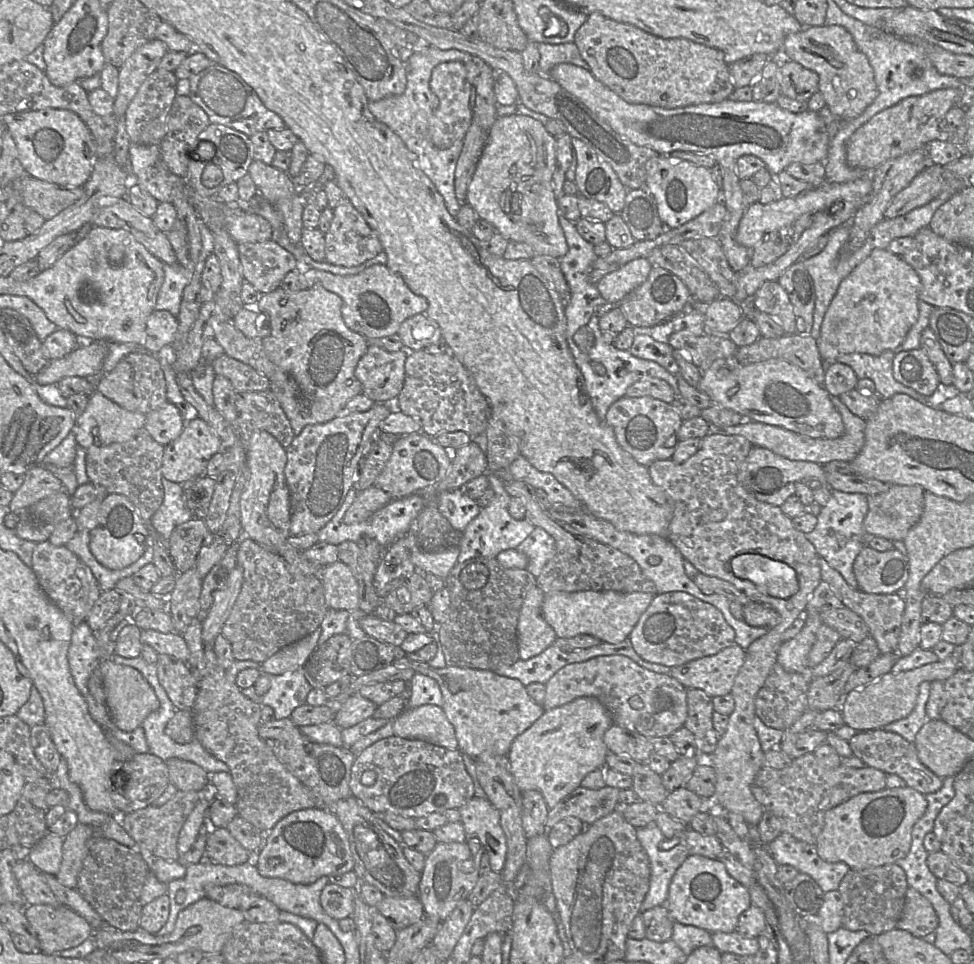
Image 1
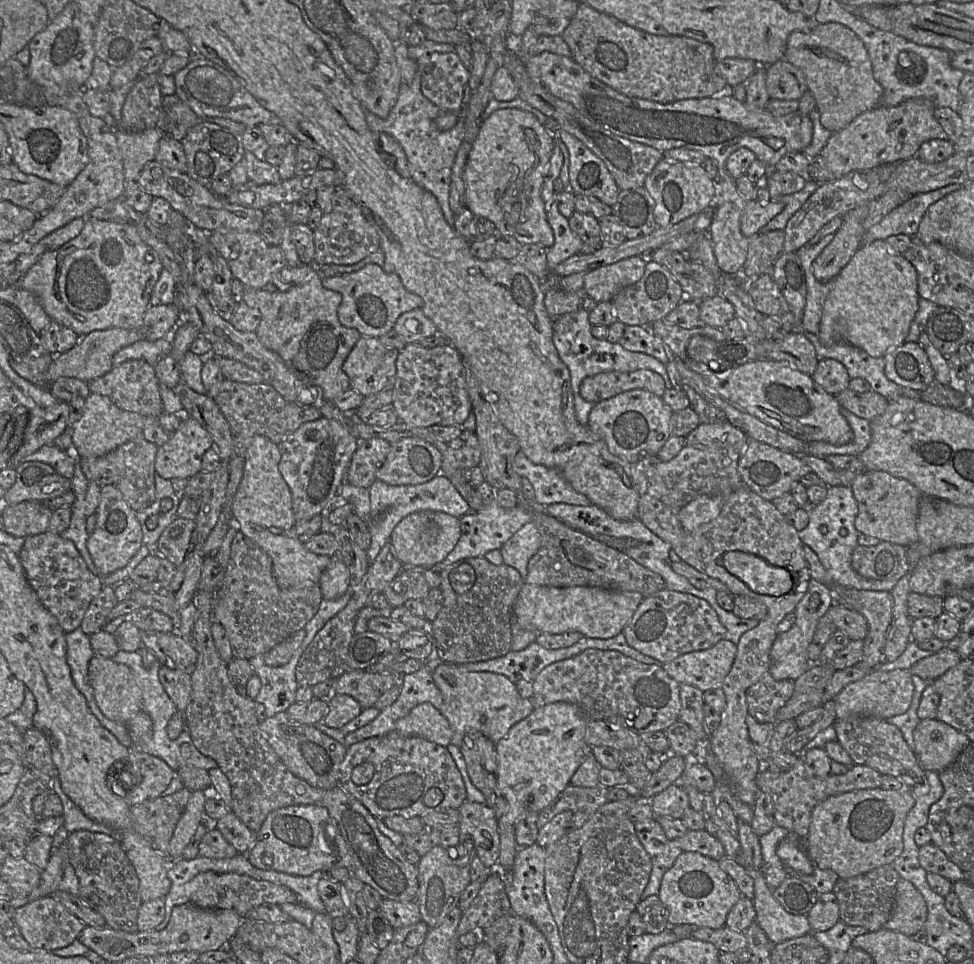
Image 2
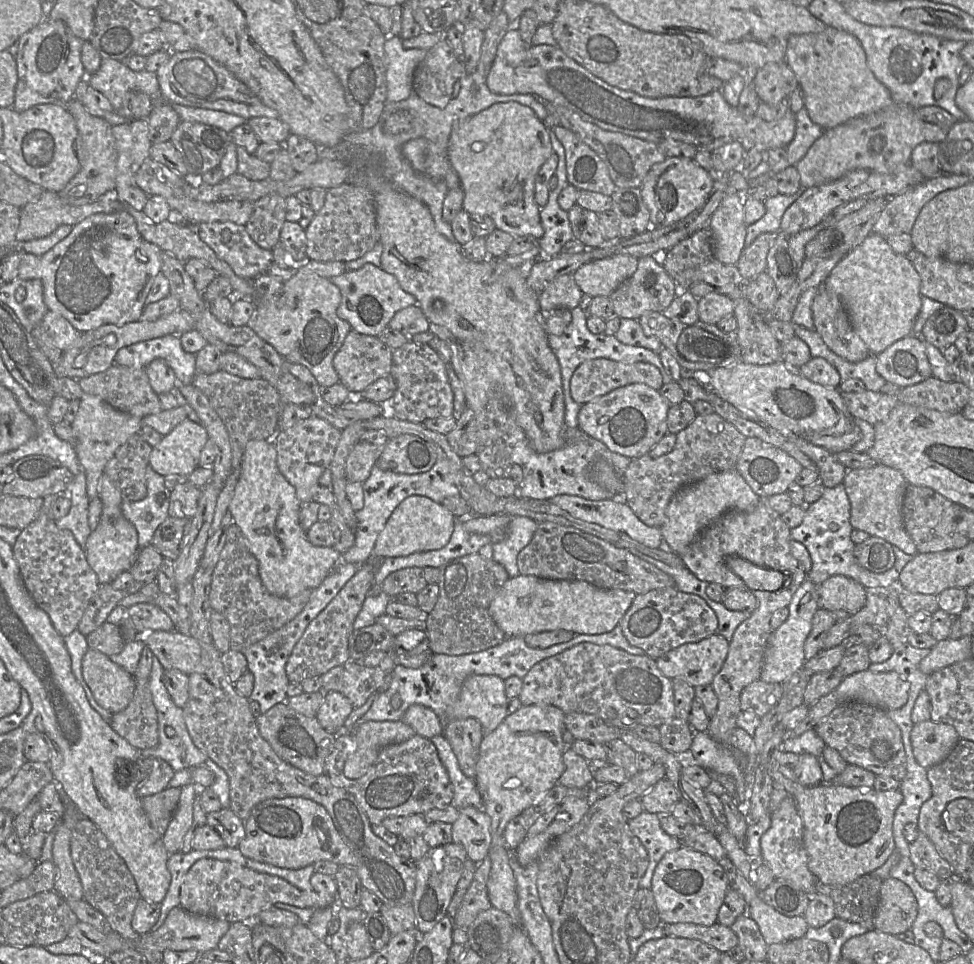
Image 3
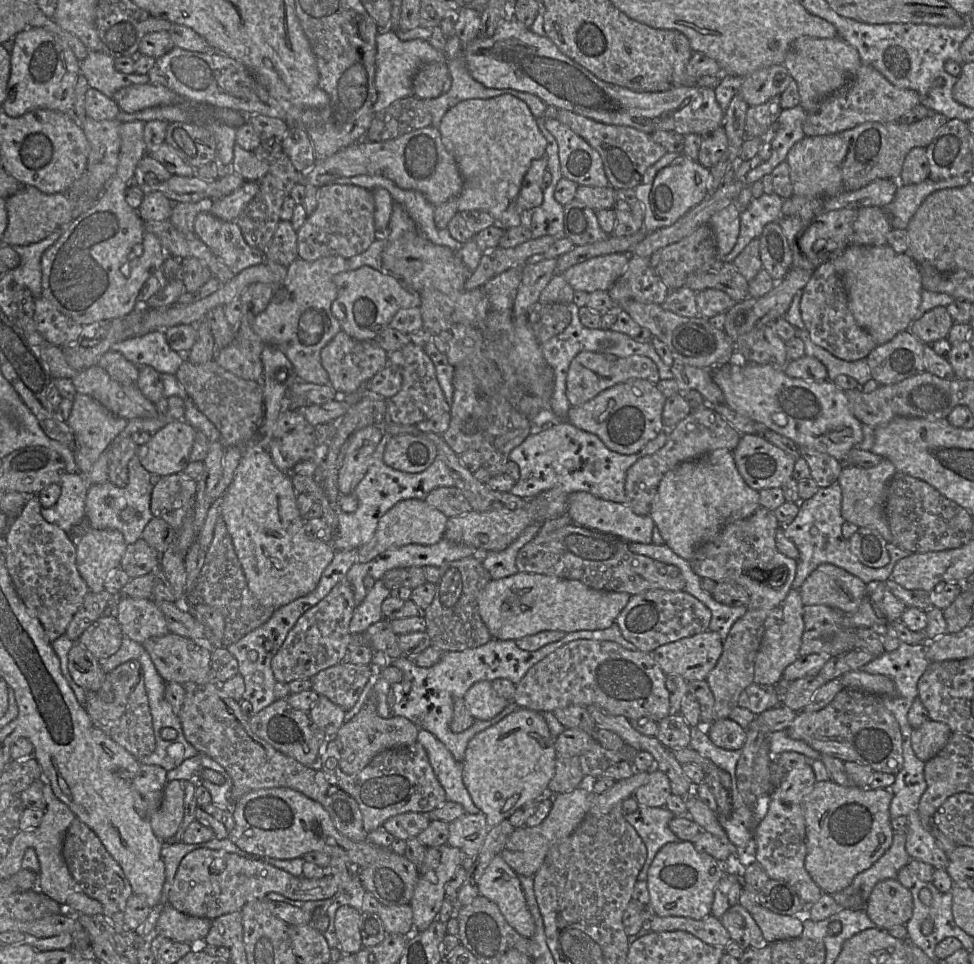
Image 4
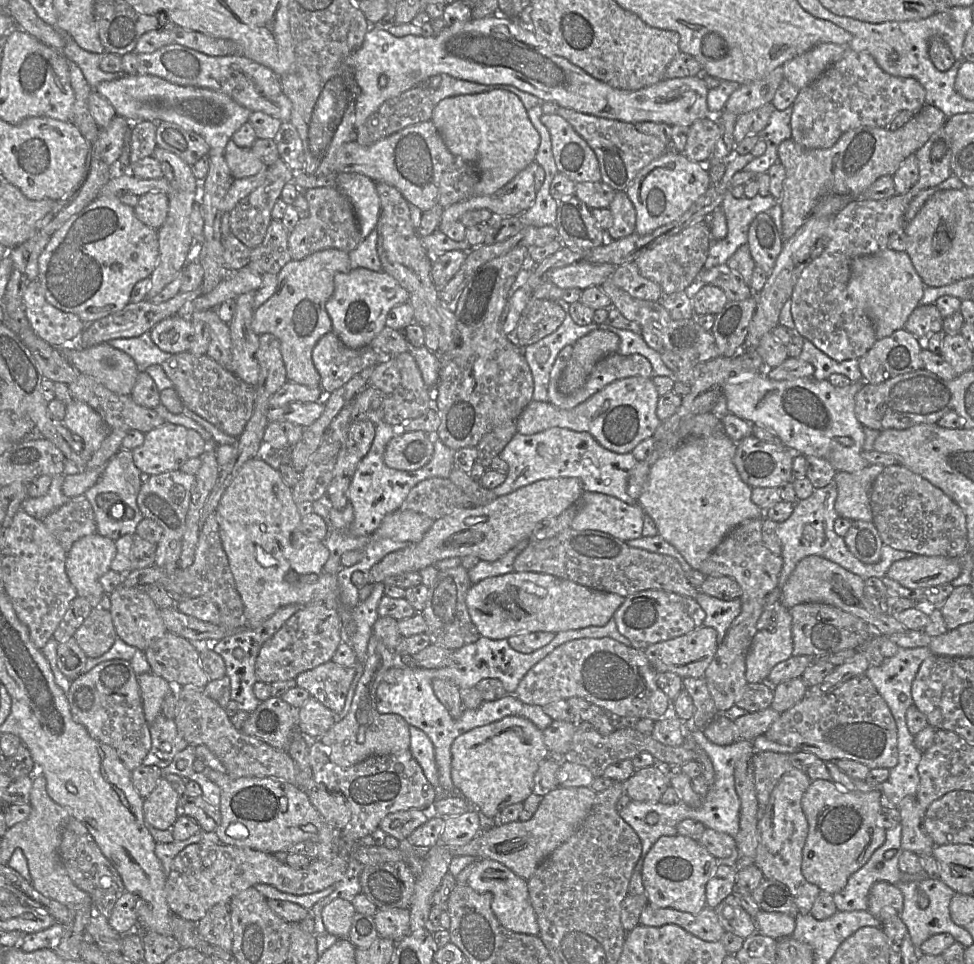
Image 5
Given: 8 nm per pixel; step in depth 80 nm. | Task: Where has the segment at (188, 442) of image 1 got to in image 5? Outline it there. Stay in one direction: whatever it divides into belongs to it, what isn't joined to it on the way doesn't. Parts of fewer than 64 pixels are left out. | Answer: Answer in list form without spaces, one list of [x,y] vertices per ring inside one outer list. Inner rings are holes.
[[[166,422],[145,434],[144,443],[132,450],[133,462],[146,476],[180,470],[187,461],[188,429]]]

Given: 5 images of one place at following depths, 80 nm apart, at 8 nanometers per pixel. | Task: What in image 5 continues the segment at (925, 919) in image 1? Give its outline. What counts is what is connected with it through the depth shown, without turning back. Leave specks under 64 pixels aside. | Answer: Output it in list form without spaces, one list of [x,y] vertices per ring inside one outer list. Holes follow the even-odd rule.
[[[887,882],[874,884],[868,895],[868,912],[880,922],[900,916],[904,896],[900,888]]]

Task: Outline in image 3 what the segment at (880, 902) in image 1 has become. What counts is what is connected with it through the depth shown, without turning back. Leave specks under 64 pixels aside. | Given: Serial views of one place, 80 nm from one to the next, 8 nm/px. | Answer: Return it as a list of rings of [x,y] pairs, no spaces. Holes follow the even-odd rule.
[[[865,874],[852,883],[831,887],[830,896],[835,904],[836,917],[874,928],[874,915],[879,904],[880,889],[883,880]]]

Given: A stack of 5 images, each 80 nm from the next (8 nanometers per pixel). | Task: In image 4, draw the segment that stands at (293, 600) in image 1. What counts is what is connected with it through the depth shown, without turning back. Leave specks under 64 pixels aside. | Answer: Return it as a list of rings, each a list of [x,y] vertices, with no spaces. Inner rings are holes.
[[[218,518],[216,522],[213,539],[206,552],[205,562],[191,601],[194,604],[203,603],[212,606],[223,615],[225,631],[222,645],[224,647],[239,641],[246,634],[266,623],[278,609],[262,605],[250,592],[232,538],[222,518]]]

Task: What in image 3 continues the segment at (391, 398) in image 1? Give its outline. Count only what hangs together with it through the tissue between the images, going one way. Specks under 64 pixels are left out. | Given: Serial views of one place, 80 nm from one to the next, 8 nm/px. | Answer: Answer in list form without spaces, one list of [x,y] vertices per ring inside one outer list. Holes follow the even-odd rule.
[[[351,330],[333,359],[333,366],[339,376],[339,383],[350,393],[362,394],[379,378],[391,374],[393,350],[378,337],[363,335]]]

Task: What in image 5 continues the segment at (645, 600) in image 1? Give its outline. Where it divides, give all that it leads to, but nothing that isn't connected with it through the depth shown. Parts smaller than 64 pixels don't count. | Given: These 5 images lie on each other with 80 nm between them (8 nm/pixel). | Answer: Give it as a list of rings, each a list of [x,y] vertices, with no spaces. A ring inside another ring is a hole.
[[[510,572],[472,584],[466,605],[481,636],[508,639],[531,632],[553,632],[604,626],[625,601],[619,594],[588,588],[579,583],[538,572]]]

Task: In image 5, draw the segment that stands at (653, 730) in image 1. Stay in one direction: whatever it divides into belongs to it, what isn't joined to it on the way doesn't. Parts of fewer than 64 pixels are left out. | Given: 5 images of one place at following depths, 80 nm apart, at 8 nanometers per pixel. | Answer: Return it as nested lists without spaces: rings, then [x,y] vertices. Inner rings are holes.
[[[610,637],[577,638],[558,646],[535,664],[512,695],[526,704],[541,707],[578,697],[615,715],[657,721],[664,718],[669,699],[657,686],[656,674],[643,650]]]

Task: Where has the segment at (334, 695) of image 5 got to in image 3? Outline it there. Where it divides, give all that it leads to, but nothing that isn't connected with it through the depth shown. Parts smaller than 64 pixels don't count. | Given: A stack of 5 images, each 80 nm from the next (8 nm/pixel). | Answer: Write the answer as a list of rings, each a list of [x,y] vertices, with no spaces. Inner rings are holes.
[[[348,661],[322,675],[322,692],[339,692],[347,697],[354,709],[361,707],[386,682],[388,671]]]

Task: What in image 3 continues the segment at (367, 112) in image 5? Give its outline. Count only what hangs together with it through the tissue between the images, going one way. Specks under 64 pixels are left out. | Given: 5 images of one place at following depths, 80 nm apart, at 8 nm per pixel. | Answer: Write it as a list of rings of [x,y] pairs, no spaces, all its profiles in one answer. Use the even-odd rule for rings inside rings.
[[[512,25],[500,42],[486,85],[495,94],[534,95],[543,102],[565,106],[604,130],[655,144],[674,139],[712,152],[737,141],[759,151],[768,151],[785,148],[793,140],[796,131],[795,113],[788,112],[781,119],[771,122],[755,115],[745,117],[737,107],[725,100],[721,91],[698,97],[650,98],[612,86],[567,56],[558,45],[526,44],[517,25]],[[389,35],[384,44],[386,55],[386,103],[406,100],[413,91],[413,80],[417,67],[428,51],[420,48],[405,49],[403,40]]]

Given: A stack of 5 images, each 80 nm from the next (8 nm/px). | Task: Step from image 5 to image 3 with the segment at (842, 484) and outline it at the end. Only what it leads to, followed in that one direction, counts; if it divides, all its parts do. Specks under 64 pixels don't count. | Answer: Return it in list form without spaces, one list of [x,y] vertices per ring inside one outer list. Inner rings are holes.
[[[883,464],[848,470],[843,485],[851,504],[850,524],[854,529],[880,537],[911,556],[918,553],[904,527],[902,515],[904,495],[909,483],[898,470]]]

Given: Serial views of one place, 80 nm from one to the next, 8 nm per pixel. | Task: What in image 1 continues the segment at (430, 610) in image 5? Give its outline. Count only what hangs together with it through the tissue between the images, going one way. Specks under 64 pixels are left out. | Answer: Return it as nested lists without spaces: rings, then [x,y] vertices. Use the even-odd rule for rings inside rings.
[[[474,557],[457,563],[444,579],[449,590],[450,608],[446,620],[437,624],[438,636],[448,666],[495,671],[520,659],[517,643],[517,624],[523,601],[533,587],[536,577],[526,569],[507,568],[496,558]]]

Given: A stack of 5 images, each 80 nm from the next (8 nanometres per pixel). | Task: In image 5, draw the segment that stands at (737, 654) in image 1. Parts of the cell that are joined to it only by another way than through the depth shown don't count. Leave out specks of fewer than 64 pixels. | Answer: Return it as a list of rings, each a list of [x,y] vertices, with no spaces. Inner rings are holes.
[[[702,626],[687,634],[647,646],[643,652],[657,672],[703,678],[718,649],[717,631]]]

